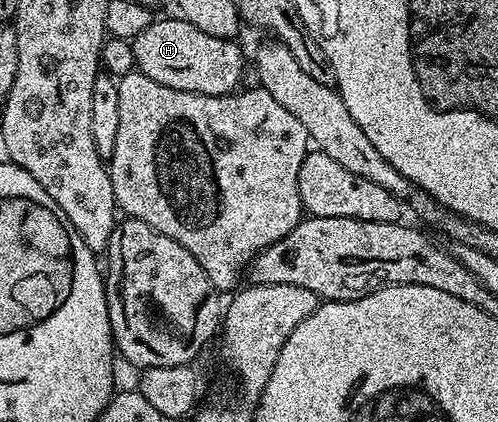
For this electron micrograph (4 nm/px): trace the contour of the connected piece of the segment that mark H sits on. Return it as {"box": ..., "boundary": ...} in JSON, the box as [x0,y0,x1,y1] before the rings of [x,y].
{"box":[132,17,248,96],"boundary":[[[155,17],[140,36],[132,39],[137,73],[156,80],[156,84],[193,94],[220,96],[235,93],[243,85],[242,73],[248,70],[248,58],[242,55],[237,46],[239,43],[229,38],[208,36],[208,32],[200,32],[196,24],[185,18],[173,17]]]}

